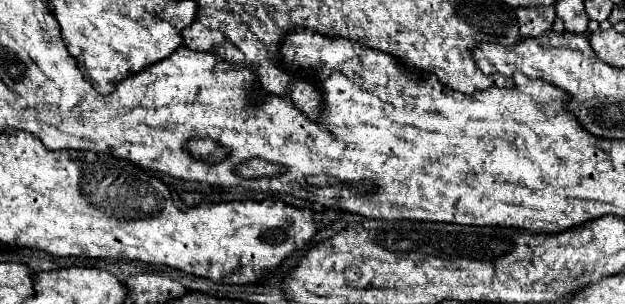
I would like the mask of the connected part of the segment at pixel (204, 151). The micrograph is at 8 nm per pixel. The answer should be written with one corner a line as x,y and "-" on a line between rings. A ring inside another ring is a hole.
191,139
187,143
187,149
189,149
189,153
193,153
195,157
205,159
205,161
211,161
211,159
221,161
227,155
227,151
221,149
213,139

